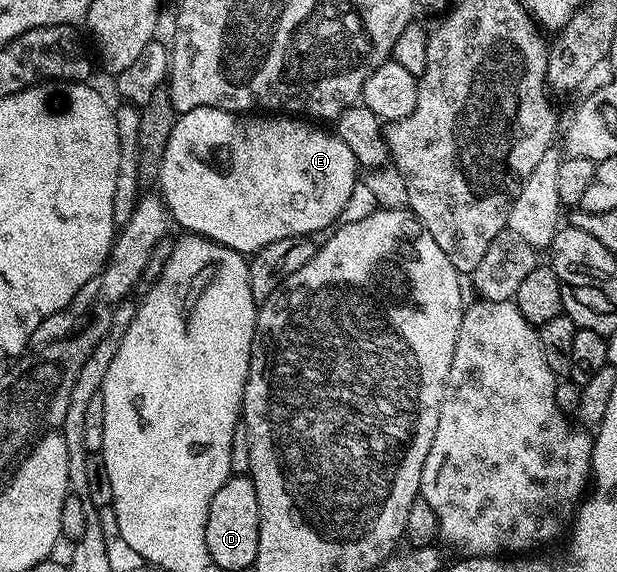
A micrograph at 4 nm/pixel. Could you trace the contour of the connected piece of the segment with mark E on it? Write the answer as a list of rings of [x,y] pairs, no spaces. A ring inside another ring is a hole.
[[[197,107],[188,113],[178,114],[173,127],[173,135],[169,135],[169,143],[165,147],[165,155],[159,168],[157,182],[158,188],[163,188],[161,200],[167,206],[170,220],[174,224],[176,221],[187,233],[197,233],[200,237],[208,237],[209,240],[221,243],[244,255],[256,253],[257,250],[269,243],[277,243],[277,239],[305,237],[316,235],[315,233],[321,232],[322,229],[328,228],[327,230],[330,230],[340,220],[338,217],[344,216],[350,203],[350,192],[353,191],[357,182],[357,176],[355,176],[357,162],[353,151],[349,151],[349,147],[345,147],[345,143],[339,138],[338,133],[334,131],[326,133],[325,130],[318,129],[318,127],[323,128],[310,120],[300,119],[295,115],[244,115],[213,107]]]

